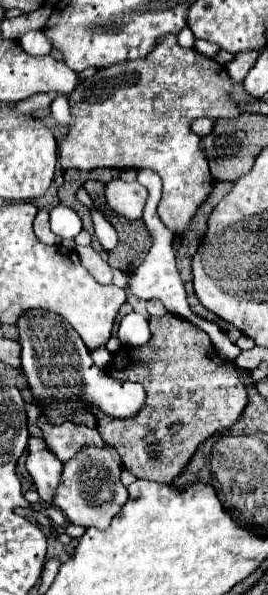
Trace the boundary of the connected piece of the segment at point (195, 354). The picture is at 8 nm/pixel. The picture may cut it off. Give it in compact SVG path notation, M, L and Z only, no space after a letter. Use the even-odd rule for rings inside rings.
M171 313L151 317L149 325L151 341L139 349L121 347L107 367L115 379L141 383L147 391L147 405L135 419L125 421L97 411L97 431L119 451L123 469L131 471L137 479L171 485L201 443L215 433L231 429L239 421L249 395L235 363L217 357L203 329ZM173 425L179 425L179 429L173 431Z

